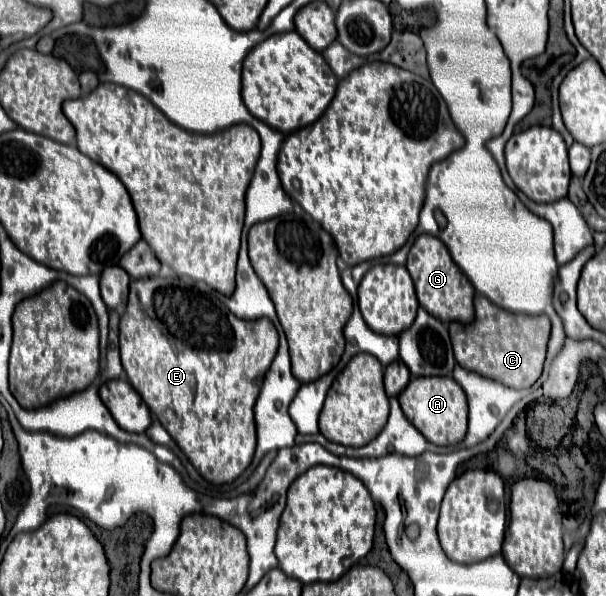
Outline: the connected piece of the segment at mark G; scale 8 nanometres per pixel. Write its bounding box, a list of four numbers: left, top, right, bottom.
[407,235,475,323]

